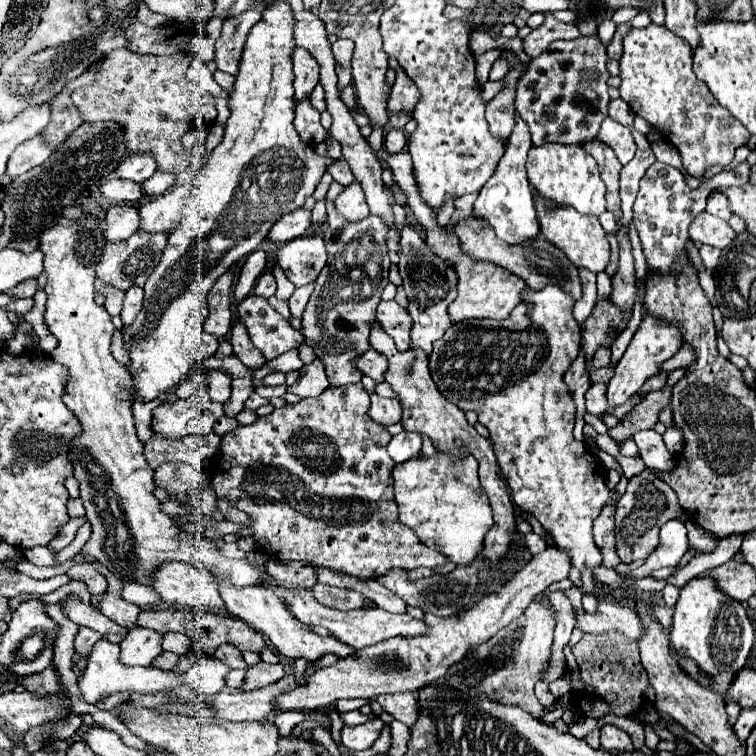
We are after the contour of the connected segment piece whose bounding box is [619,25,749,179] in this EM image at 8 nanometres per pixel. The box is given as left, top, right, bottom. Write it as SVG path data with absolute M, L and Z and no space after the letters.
M649 25L645 29L631 29L623 39L623 57L619 65L621 99L627 101L635 115L643 117L679 149L689 175L701 179L709 165L729 165L735 149L749 141L745 127L723 109L707 85L695 77L691 69L691 47L667 27Z

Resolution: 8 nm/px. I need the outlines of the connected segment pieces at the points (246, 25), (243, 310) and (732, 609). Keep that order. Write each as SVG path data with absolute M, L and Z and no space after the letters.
M261 9L245 11L233 19L227 19L223 23L221 37L215 43L215 63L219 71L231 73L233 77L239 71L239 61L243 55L245 39L251 31L251 27L261 19Z
M251 293L239 303L239 317L245 323L253 345L265 359L275 359L303 343L301 331L293 329L291 323L259 295Z
M711 577L691 579L679 595L671 627L671 647L677 657L693 659L711 681L717 695L725 695L735 675L745 667L753 645L753 625L739 601L723 595Z

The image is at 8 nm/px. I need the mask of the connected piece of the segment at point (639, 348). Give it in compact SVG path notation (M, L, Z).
M645 315L643 323L639 325L637 333L631 339L631 345L627 347L625 355L617 363L615 375L611 377L611 381L607 385L605 397L607 397L609 407L619 407L625 401L629 401L651 375L659 373L659 365L679 351L679 343L681 343L681 335L679 335L679 329L673 327L673 323L663 323L651 315Z

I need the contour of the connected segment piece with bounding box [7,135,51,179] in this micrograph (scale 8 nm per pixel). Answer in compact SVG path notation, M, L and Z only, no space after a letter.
M37 135L33 139L25 141L23 145L19 145L13 151L13 155L11 155L9 163L7 163L7 175L11 179L15 179L15 177L23 175L25 171L45 163L49 159L49 155L51 155L51 149L47 145L43 145L41 135Z

